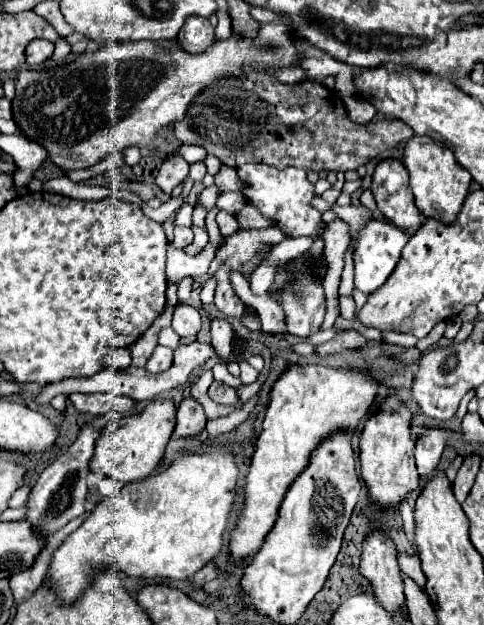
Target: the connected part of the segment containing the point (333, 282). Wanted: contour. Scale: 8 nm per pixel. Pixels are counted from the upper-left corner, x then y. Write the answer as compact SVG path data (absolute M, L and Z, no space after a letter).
M330 222L326 232L328 232L328 236L324 236L324 240L326 240L324 258L330 268L326 270L328 274L326 274L326 282L324 282L328 310L326 310L322 330L330 330L338 316L338 284L340 284L340 274L344 270L344 254L348 250L348 234L346 234L344 222Z

